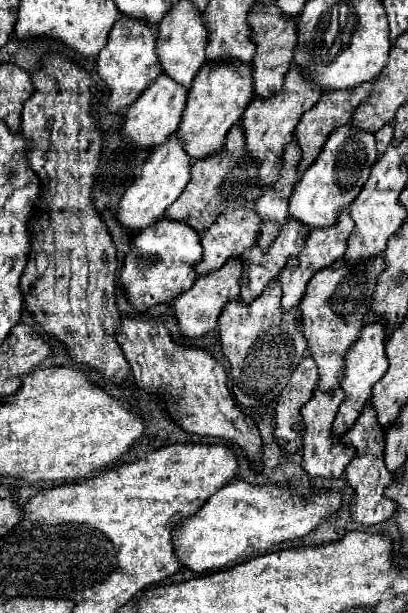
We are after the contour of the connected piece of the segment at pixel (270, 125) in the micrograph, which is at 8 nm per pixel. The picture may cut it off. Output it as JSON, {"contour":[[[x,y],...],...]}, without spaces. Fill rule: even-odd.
{"contour":[[[291,66],[291,70],[285,76],[285,84],[283,84],[281,94],[275,94],[271,98],[253,98],[249,102],[249,106],[241,118],[241,124],[245,130],[249,154],[261,162],[259,186],[273,184],[275,178],[279,178],[285,144],[293,138],[293,132],[295,132],[299,118],[309,108],[313,108],[319,102],[319,98],[321,98],[319,90],[311,90],[311,78],[303,78],[303,74],[299,74],[299,70],[295,70],[295,66]]]}

